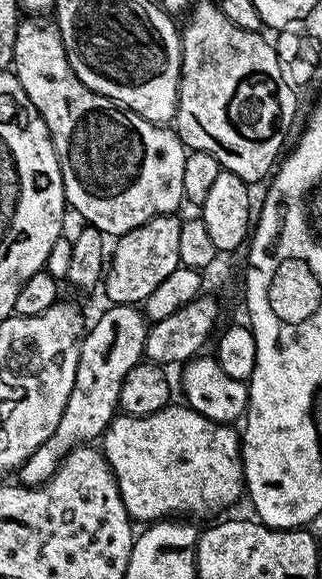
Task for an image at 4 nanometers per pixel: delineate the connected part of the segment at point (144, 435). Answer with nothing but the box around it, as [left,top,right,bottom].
[100,403,244,523]

